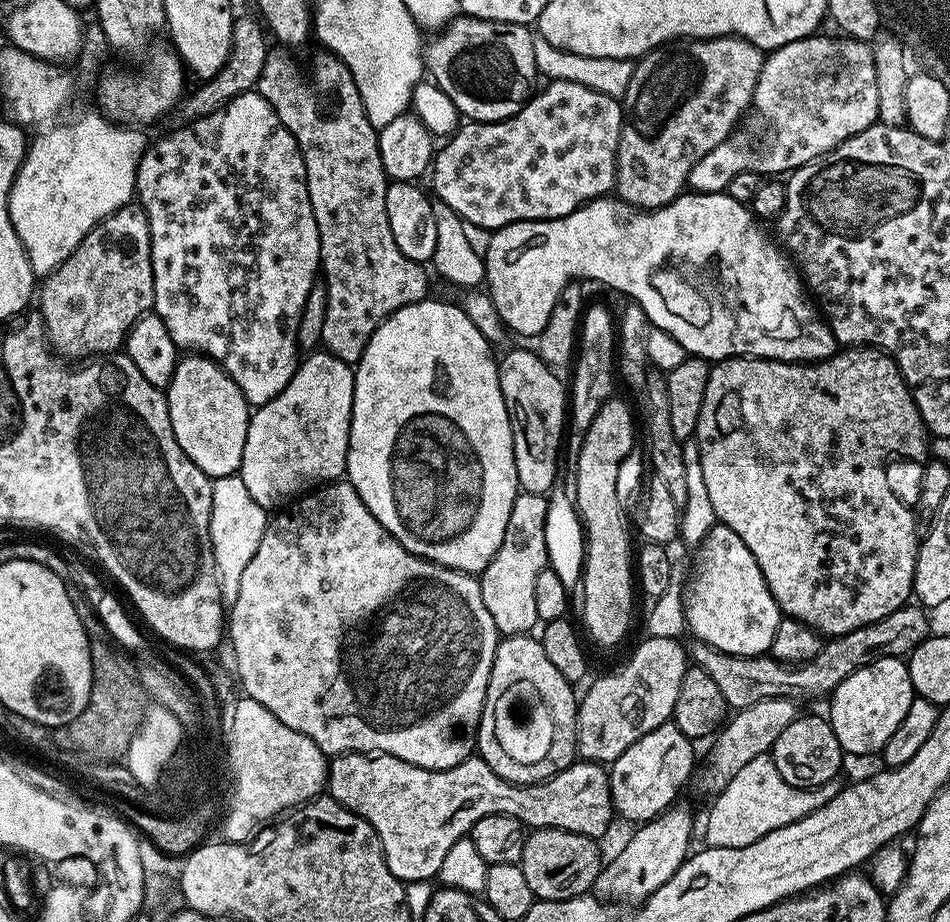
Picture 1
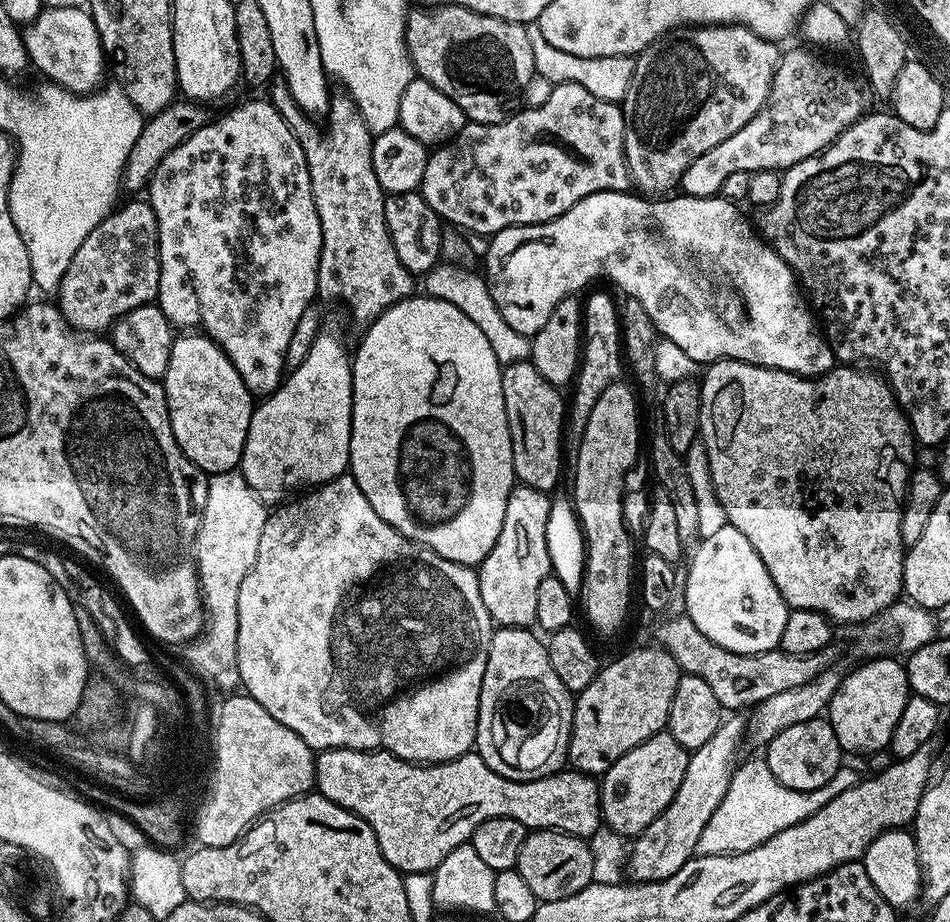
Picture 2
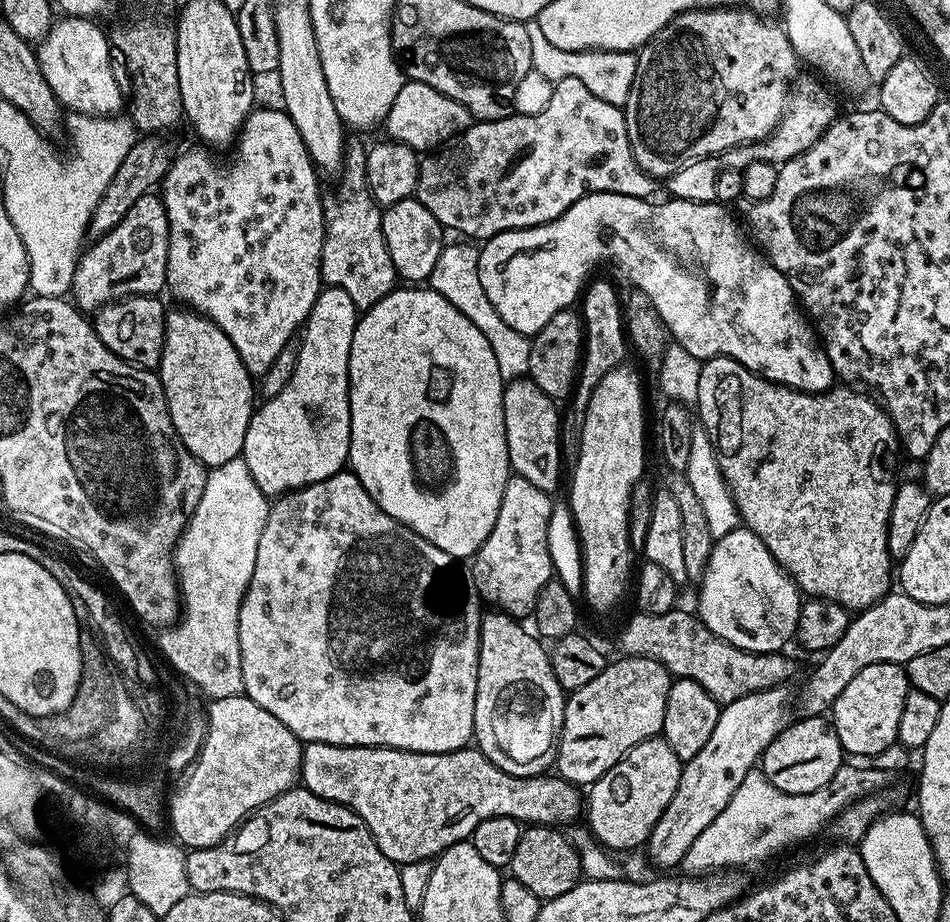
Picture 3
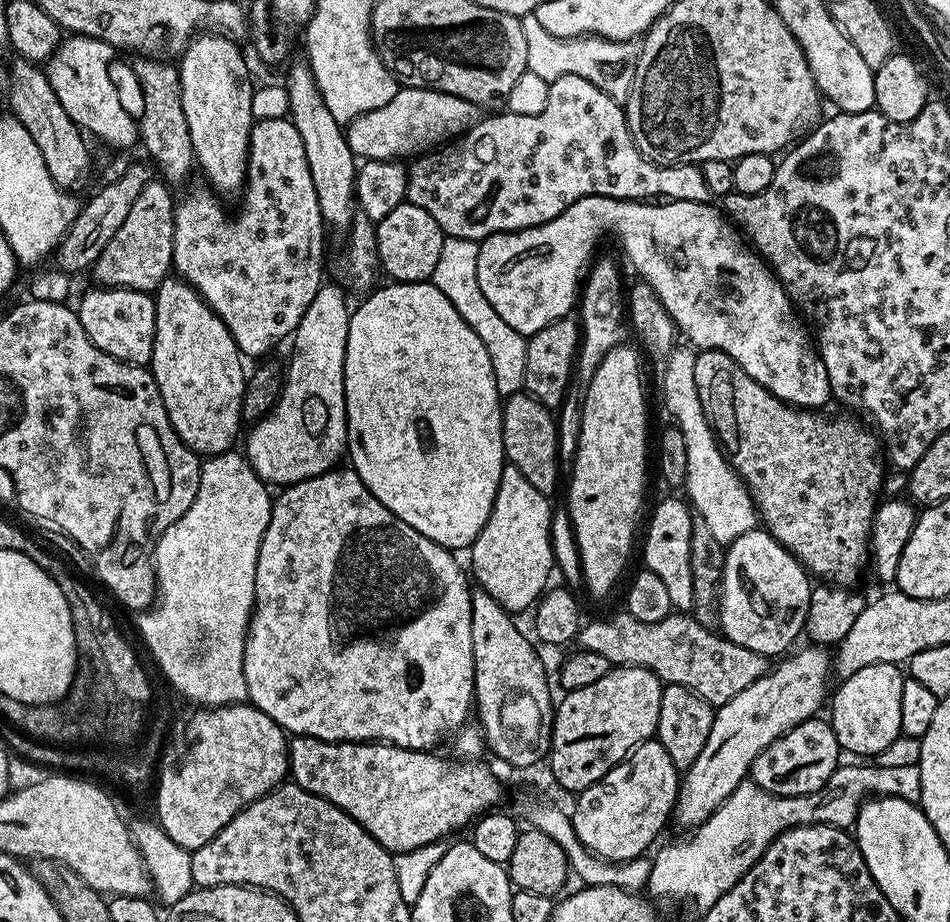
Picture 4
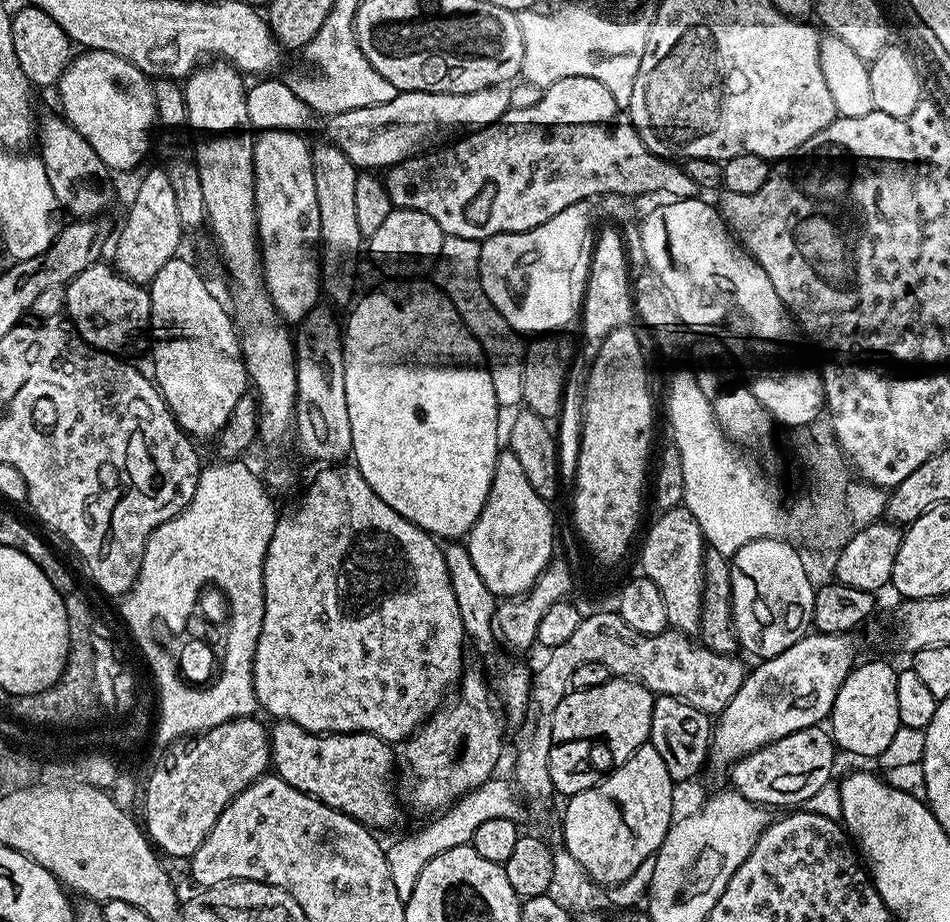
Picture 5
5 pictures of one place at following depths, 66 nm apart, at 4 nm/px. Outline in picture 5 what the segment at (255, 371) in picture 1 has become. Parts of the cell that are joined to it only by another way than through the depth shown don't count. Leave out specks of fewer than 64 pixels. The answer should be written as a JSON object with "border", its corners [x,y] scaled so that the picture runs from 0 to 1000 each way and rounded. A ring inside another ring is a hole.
{"border":[[[284,140],[268,149],[269,255],[278,313],[296,348],[316,349],[339,321],[335,210],[331,210],[328,161],[315,142]]]}

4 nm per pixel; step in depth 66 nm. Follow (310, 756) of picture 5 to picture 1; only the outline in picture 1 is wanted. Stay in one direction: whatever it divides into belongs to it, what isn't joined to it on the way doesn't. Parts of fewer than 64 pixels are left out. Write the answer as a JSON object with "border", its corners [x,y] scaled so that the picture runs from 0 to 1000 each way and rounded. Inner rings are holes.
{"border":[[[364,816],[348,821],[343,859],[360,875],[367,876],[375,885],[389,892],[389,896],[400,910],[406,939],[411,939],[411,948],[415,948],[415,952],[419,952],[422,957],[454,956],[462,951],[465,934],[469,932],[469,922],[474,922],[478,913],[489,910],[496,903],[499,892],[520,883],[545,887],[545,892],[549,892],[556,900],[591,898],[600,900],[604,905],[632,908],[646,886],[640,838],[641,834],[635,829],[607,823],[586,842],[571,846],[566,850],[539,850],[520,839],[520,835],[516,835],[512,825],[501,818],[466,837],[436,831],[432,826],[423,826],[423,822],[414,820]]]}

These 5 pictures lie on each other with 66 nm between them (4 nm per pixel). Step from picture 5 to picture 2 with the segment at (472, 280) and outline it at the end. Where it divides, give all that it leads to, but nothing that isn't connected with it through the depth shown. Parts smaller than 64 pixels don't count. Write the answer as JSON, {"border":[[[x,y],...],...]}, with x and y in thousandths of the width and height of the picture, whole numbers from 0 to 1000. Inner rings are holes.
{"border":[[[460,285],[459,290],[454,291],[445,300],[445,316],[457,323],[474,328],[474,332],[482,332],[482,336],[486,336],[486,341],[491,341],[491,345],[495,345],[495,349],[499,349],[499,354],[503,354],[507,362],[512,362],[512,371],[516,371],[516,376],[520,379],[527,397],[557,389],[560,384],[559,368],[545,362],[545,358],[541,358],[541,354],[537,354],[533,345],[528,345],[528,336],[524,336],[516,319],[513,303],[504,294],[496,295],[493,291],[467,285]]]}

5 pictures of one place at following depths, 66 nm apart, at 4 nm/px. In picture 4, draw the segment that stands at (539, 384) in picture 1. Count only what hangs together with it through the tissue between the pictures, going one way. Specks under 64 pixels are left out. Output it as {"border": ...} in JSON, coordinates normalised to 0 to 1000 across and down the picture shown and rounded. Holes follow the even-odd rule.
{"border":[[[543,425],[529,435],[531,448],[531,493],[534,502],[541,504],[558,522],[558,527],[572,538],[580,539],[589,516],[592,503],[587,498],[589,479],[587,460],[582,448],[571,440],[555,425]]]}

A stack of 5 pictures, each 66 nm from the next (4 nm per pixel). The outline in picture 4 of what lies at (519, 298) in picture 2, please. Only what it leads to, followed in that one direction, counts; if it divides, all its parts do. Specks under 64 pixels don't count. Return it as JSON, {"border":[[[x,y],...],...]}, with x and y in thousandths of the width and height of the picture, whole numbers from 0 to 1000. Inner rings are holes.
{"border":[[[618,213],[604,219],[579,241],[552,247],[547,252],[525,252],[504,261],[503,310],[507,310],[507,319],[512,319],[516,332],[524,336],[528,349],[541,354],[541,358],[552,366],[558,366],[579,354],[579,349],[595,346],[601,334],[603,337],[613,296],[624,281],[627,264],[639,252],[649,252],[662,284],[674,298],[671,300],[691,316],[713,357],[724,363],[726,372],[734,373],[728,375],[737,380],[763,382],[775,396],[785,401],[785,406],[789,406],[789,410],[797,412],[821,434],[828,434],[840,443],[866,444],[866,438],[877,433],[876,420],[852,357],[844,350],[816,295],[784,264],[767,235],[757,229],[754,231],[747,222],[745,219],[736,221],[717,217],[671,219],[647,217],[641,213]]]}

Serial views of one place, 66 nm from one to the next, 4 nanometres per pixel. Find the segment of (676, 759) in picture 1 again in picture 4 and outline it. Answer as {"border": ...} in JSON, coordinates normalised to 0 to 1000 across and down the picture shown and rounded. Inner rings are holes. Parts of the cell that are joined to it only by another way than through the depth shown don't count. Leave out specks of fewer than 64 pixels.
{"border":[[[677,803],[654,829],[648,829],[629,848],[622,850],[605,864],[606,873],[600,876],[604,901],[613,918],[639,935],[654,935],[679,927],[681,921],[702,896],[712,875],[712,862],[716,860],[717,838],[705,826],[705,818],[694,803]]]}

